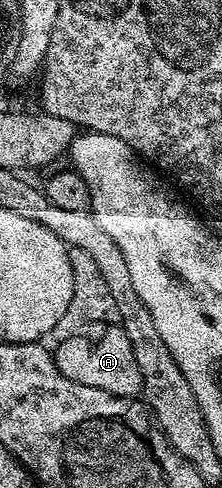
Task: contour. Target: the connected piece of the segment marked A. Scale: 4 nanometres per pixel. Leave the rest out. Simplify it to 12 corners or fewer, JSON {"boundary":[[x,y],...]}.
{"boundary":[[108,325],[54,346],[65,379],[138,398],[129,335]]}

